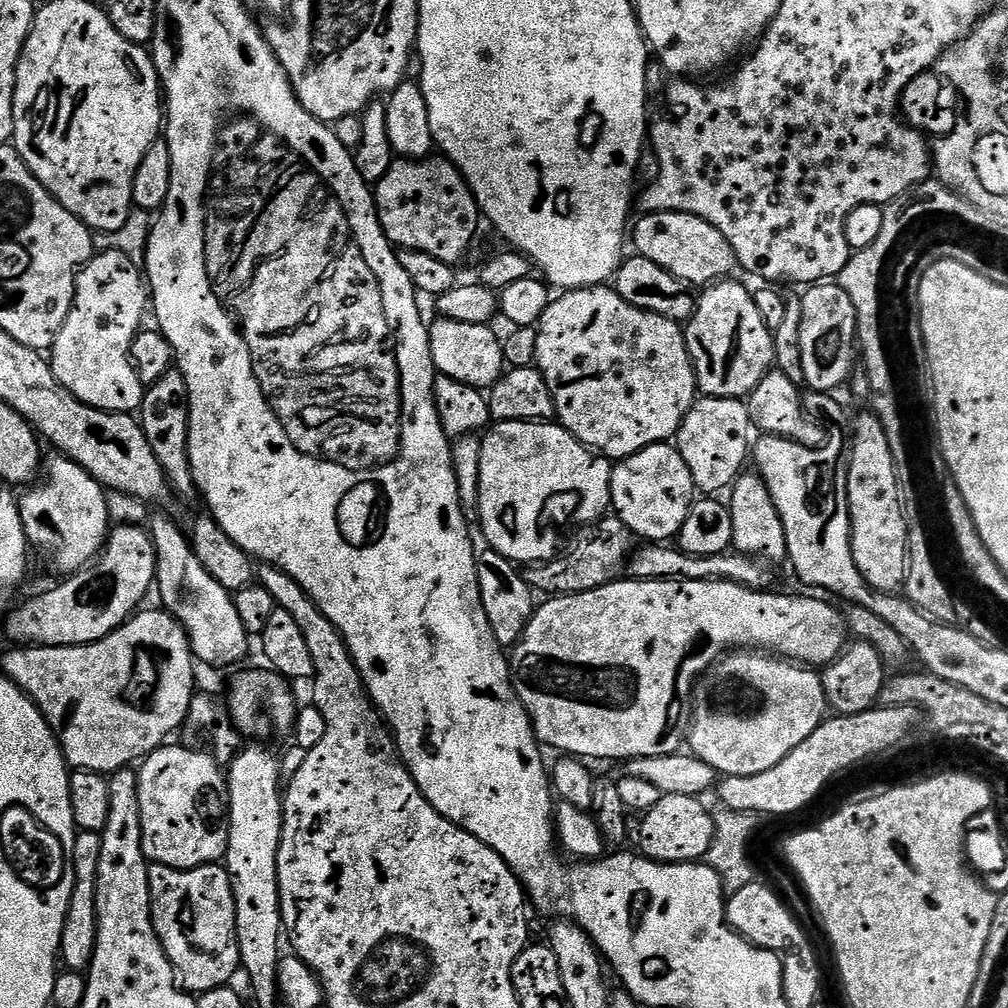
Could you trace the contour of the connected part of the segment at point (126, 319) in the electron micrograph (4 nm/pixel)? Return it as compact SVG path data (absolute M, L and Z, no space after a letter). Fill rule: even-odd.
M97 251L76 273L72 309L50 349L58 382L83 404L96 404L98 400L103 412L135 413L146 386L132 363L132 343L142 331L140 323L149 308L150 293L138 264L122 252ZM96 392L100 392L100 400Z

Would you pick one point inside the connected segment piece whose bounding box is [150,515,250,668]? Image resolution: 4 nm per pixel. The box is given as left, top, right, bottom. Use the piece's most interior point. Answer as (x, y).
(208, 612)

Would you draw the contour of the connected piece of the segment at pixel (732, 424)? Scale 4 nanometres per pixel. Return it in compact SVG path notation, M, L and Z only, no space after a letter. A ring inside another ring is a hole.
M704 396L697 399L674 437L674 447L680 451L682 462L686 462L697 489L704 494L720 494L723 488L724 491L731 489L732 485L736 483L736 479L745 471L744 463L749 463L750 449L753 444L754 429L747 403L743 399L731 400L721 396Z

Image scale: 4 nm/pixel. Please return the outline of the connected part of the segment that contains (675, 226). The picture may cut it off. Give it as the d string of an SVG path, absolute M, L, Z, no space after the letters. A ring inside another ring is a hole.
M649 212L639 218L641 220L637 224L635 221L630 232L631 247L632 244L636 247L633 248L635 255L658 262L662 270L674 274L685 284L711 286L737 271L736 255L730 250L730 242L726 242L710 222L685 212Z

